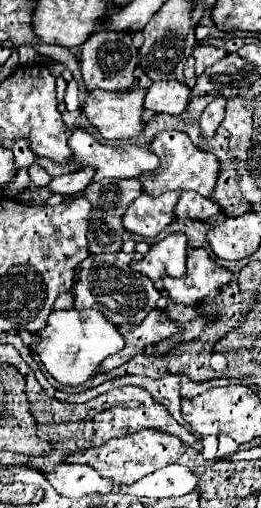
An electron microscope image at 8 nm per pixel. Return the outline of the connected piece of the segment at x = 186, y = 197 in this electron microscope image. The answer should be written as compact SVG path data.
M190 190L180 192L180 200L176 206L178 218L192 218L192 220L210 222L220 212L222 212L220 206L216 202L208 200L206 196L202 196L198 192L190 192Z

